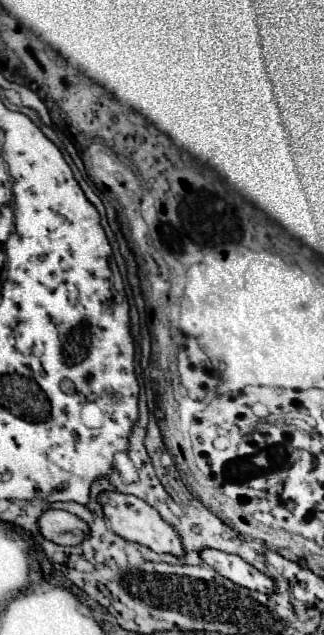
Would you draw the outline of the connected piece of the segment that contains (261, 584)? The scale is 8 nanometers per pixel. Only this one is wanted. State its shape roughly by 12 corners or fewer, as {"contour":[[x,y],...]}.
{"contour":[[204,548],[206,566],[238,586],[274,592],[274,582],[240,556]]}

